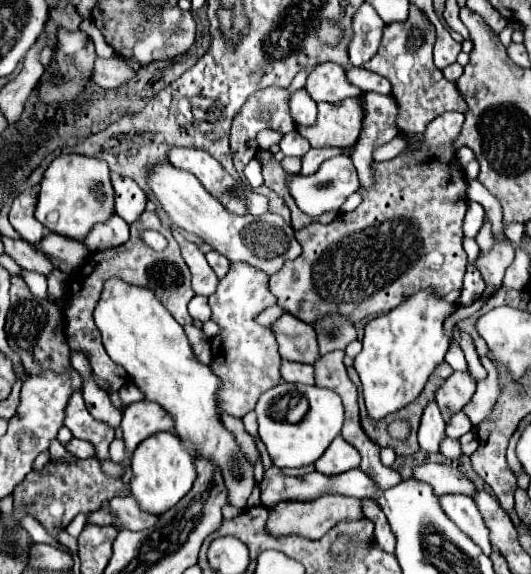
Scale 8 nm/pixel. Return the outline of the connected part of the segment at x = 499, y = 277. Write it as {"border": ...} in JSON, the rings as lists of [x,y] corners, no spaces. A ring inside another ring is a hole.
{"border":[[[495,240],[495,247],[489,253],[481,253],[477,259],[477,269],[481,271],[481,277],[485,285],[501,287],[505,269],[513,263],[515,250],[512,245],[500,243]]]}

